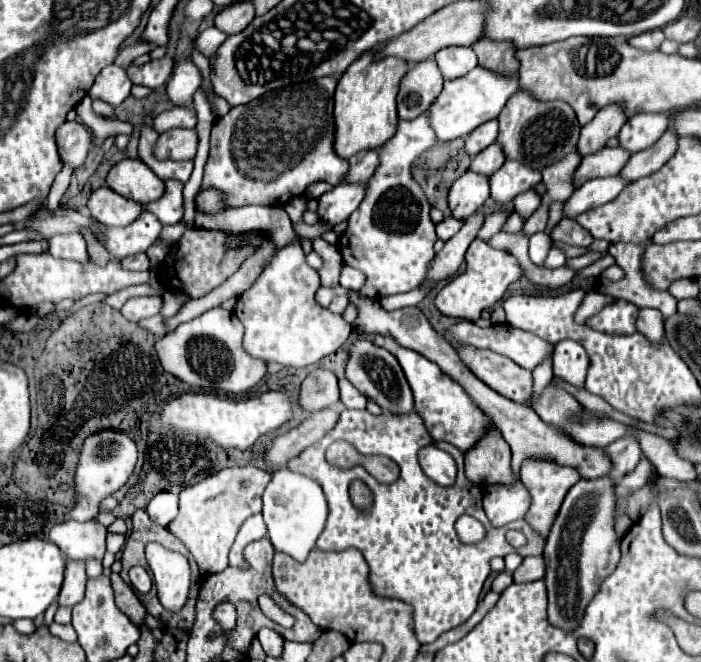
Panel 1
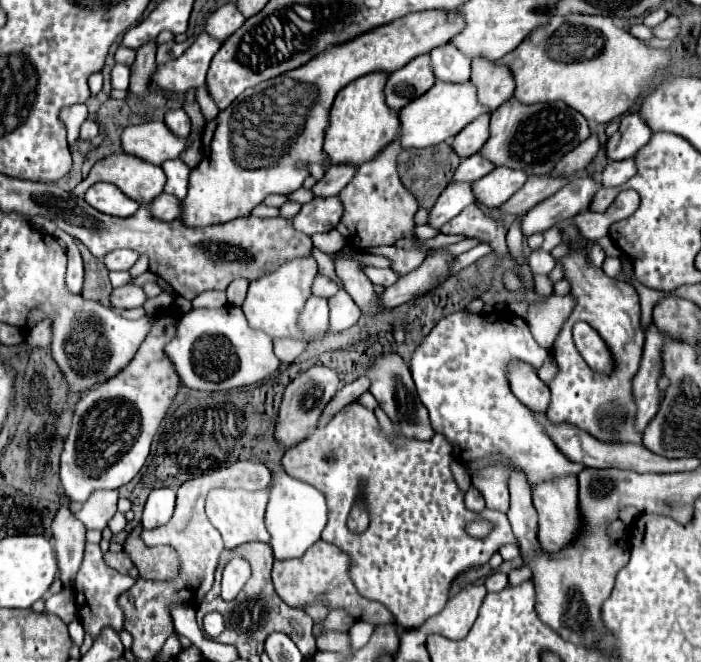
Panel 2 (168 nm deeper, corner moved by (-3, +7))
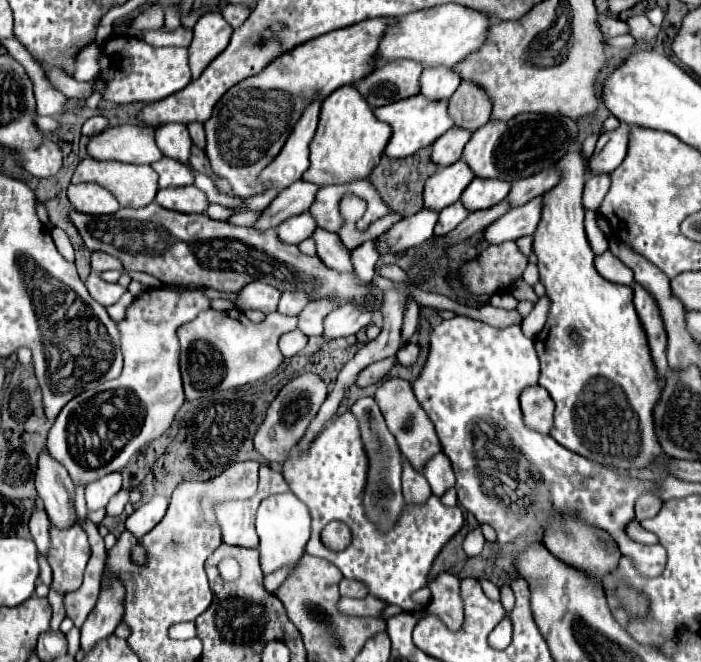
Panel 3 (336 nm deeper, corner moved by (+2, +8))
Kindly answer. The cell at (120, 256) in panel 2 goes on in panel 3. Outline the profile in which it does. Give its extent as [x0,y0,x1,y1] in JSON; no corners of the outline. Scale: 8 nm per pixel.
[92,252,124,272]

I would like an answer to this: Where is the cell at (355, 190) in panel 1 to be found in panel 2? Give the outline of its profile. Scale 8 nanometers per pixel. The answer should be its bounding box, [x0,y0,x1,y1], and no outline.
[293,197,343,235]

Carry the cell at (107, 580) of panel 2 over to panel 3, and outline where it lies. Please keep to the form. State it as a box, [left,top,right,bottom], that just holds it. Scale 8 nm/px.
[48,524,90,592]

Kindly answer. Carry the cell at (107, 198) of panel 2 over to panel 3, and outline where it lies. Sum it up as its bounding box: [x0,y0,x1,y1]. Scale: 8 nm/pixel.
[68,184,120,214]

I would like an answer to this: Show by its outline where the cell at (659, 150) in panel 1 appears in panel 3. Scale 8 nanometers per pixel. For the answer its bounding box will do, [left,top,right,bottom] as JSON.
[584,174,610,210]

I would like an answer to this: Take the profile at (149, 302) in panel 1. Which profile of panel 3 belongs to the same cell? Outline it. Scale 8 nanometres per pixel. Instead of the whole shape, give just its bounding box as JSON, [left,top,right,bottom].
[86,272,126,306]

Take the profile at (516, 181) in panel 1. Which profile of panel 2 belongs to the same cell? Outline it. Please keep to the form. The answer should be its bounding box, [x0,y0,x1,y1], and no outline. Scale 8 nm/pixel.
[471,167,527,207]

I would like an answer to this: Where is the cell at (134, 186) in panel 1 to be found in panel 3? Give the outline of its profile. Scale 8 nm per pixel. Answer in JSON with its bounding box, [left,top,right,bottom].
[72,158,158,208]

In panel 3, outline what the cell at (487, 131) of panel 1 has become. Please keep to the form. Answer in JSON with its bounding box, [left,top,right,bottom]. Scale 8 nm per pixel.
[432,126,472,166]

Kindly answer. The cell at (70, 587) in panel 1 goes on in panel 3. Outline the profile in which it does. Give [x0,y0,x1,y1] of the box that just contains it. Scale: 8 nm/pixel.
[36,452,76,530]

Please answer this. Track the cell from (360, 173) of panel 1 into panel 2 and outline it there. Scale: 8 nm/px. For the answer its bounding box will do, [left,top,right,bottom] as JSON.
[311,165,357,197]

